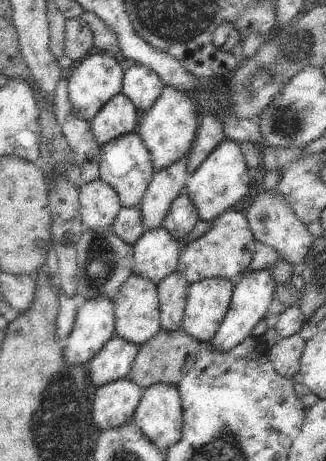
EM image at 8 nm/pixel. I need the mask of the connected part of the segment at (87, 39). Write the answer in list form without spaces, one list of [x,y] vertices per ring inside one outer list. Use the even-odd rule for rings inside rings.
[[[73,18],[65,24],[65,55],[73,62],[84,61],[95,51],[94,33],[81,18]]]

